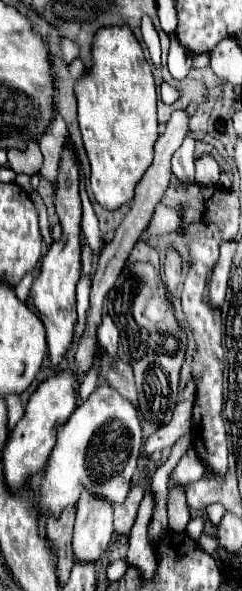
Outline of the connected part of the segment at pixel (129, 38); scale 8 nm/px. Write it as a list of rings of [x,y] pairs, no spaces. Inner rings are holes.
[[[111,25],[95,33],[93,65],[75,83],[75,97],[79,127],[91,163],[91,191],[105,209],[117,209],[133,199],[137,181],[153,161],[153,145],[159,135],[151,65],[145,61],[141,43],[129,25]]]

